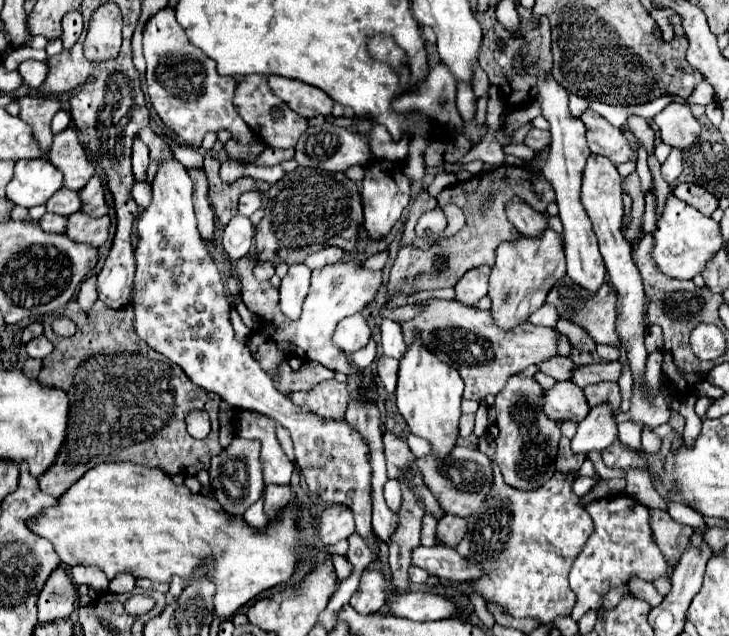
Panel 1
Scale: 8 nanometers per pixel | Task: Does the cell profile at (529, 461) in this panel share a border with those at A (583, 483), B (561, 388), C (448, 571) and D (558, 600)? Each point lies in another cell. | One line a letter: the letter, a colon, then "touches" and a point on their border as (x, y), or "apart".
A: apart
B: touches (547, 417)
C: apart
D: touches (517, 486)

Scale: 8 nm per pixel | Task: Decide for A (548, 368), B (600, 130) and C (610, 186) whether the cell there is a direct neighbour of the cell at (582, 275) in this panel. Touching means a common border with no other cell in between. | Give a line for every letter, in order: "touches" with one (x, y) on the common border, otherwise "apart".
A: apart
B: touches (585, 135)
C: touches (590, 219)

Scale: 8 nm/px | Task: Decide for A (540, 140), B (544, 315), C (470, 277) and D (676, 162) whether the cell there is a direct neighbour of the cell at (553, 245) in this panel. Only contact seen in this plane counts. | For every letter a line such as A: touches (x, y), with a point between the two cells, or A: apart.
A: apart
B: touches (535, 310)
C: touches (487, 280)
D: apart

